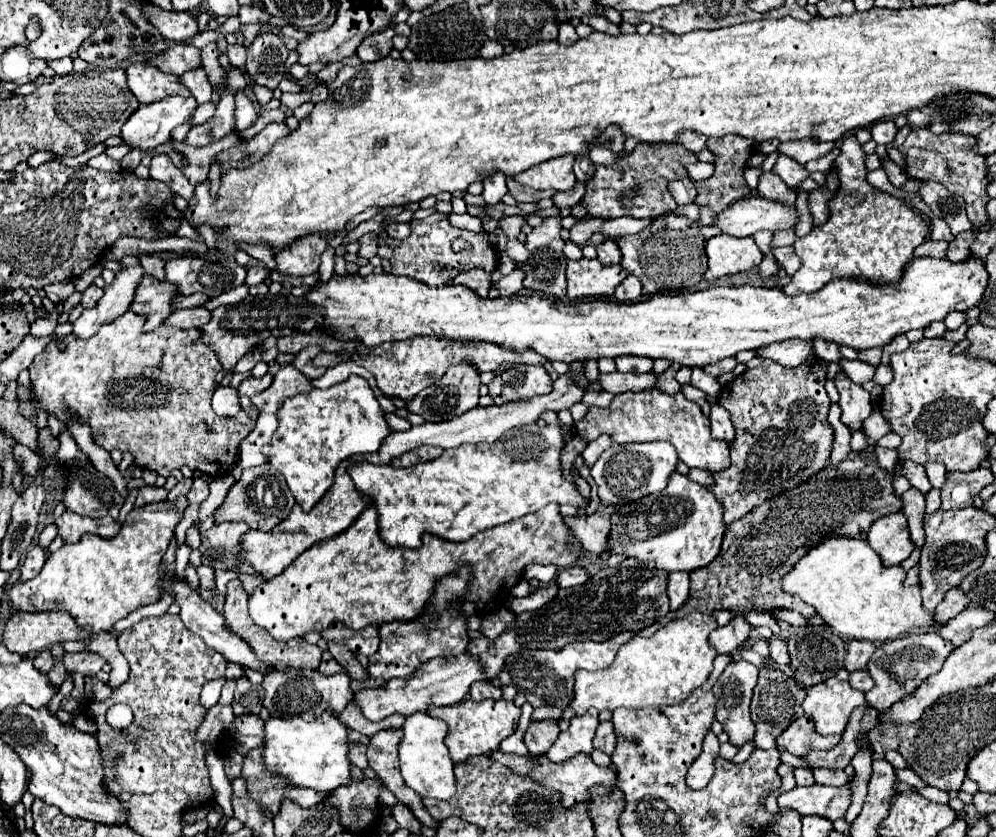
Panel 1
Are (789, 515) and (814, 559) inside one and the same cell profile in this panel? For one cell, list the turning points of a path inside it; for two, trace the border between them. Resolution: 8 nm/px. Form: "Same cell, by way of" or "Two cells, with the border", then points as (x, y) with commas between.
Two cells, with the border (789, 571), (799, 561), (799, 558), (806, 554), (807, 550), (816, 546), (816, 543), (821, 543), (824, 539), (830, 538), (832, 535)

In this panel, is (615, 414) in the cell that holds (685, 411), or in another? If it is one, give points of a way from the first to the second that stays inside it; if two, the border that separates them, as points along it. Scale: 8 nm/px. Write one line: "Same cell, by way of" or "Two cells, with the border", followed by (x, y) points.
Same cell, by way of (658, 431), (644, 431)

